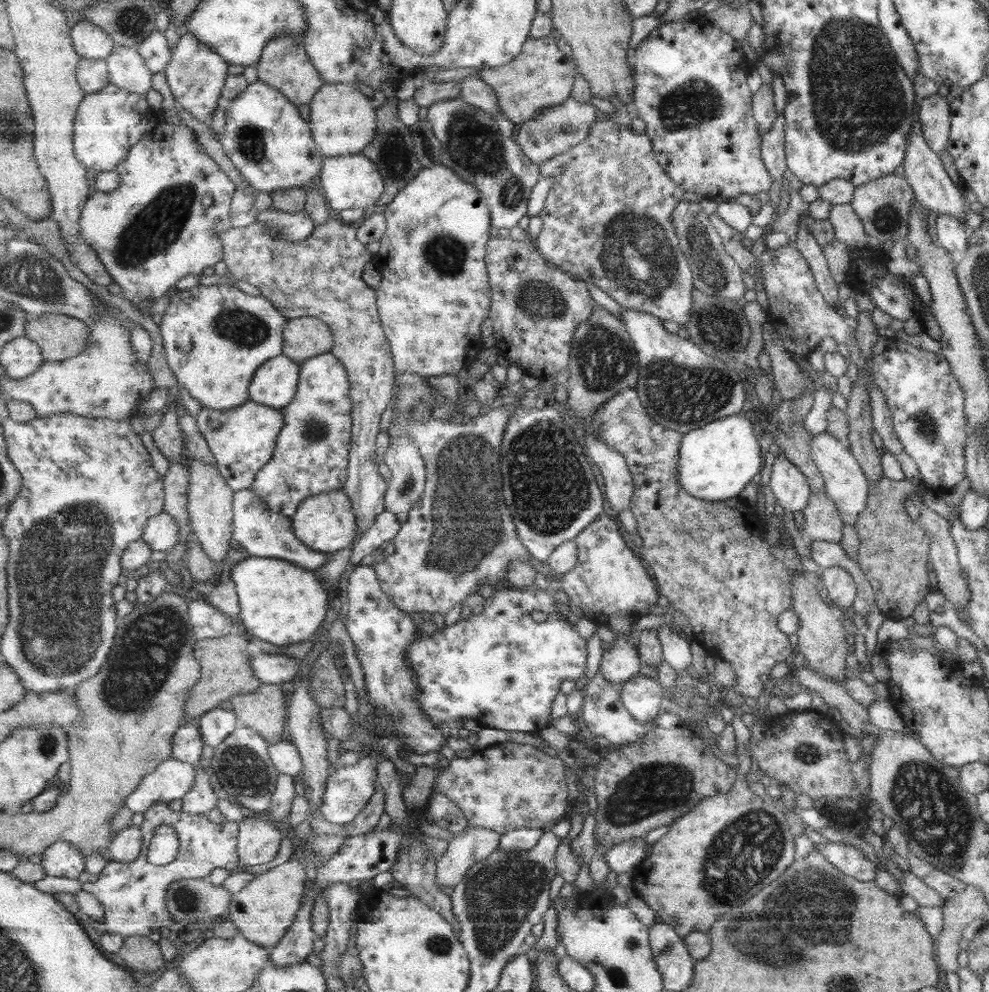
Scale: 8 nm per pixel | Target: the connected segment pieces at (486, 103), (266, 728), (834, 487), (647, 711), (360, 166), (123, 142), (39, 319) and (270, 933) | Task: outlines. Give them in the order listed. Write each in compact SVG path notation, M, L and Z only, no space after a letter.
M479 74L469 75L461 80L462 96L465 102L487 112L493 118L501 113L498 94L489 86L488 82L480 77Z
M264 683L255 692L232 696L229 701L240 725L257 730L266 742L273 744L283 741L288 695L288 687Z
M826 430L810 435L809 444L810 455L824 482L824 491L834 502L842 524L854 525L858 514L865 508L869 491L869 482L857 464L856 458L848 451L846 444Z
M637 675L623 684L622 701L641 724L649 724L661 712L664 686L657 678Z
M364 154L347 155L344 157L324 157L322 174L317 185L335 210L367 208L384 196L385 182L377 164Z
M109 83L99 92L86 93L83 102L81 102L74 130L74 150L76 157L82 162L81 164L85 168L91 169L95 174L116 171L117 166L121 166L121 162L128 157L133 146L139 144L143 132L147 130L147 128L137 128L135 124L131 124L131 126L129 124L117 124L117 122L125 122L123 114L129 110L129 104L131 104L131 112L135 108L135 104L139 104L141 114L145 110L149 114L149 104L147 104L145 95L133 94L130 90L113 83Z
M61 313L36 315L26 324L26 336L41 346L45 361L64 361L88 347L88 323Z
M288 860L255 877L249 884L233 895L228 914L245 938L271 950L282 941L293 926L304 902L307 870L304 862Z

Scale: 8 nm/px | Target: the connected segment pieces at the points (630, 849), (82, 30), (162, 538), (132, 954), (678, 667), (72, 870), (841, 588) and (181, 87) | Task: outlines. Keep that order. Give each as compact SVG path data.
M633 839L616 844L605 858L611 872L615 874L632 872L637 864L641 864L648 858L650 849L651 845L648 846L647 840Z
M84 19L72 27L71 35L76 51L85 58L106 60L116 45L108 32Z
M167 511L149 519L142 538L153 550L169 552L180 544L180 526Z
M153 936L127 937L119 956L130 970L141 970L141 972L153 972L166 962L156 937Z
M666 618L665 623L658 628L659 640L663 646L664 660L677 671L678 674L688 671L692 662L692 654L689 650L689 640L681 638L678 630Z
M66 840L52 844L42 857L41 864L51 876L76 879L86 870L86 857L81 849Z
M838 566L823 567L820 582L829 599L839 608L849 608L856 598L856 587L850 574Z
M182 31L173 51L171 62L164 70L176 104L187 110L197 121L210 124L217 107L224 103L221 92L229 76L231 63L201 42L193 33Z

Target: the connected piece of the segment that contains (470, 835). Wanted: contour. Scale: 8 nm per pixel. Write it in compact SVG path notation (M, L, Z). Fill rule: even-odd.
M480 826L455 833L447 851L437 858L438 886L456 887L474 864L485 861L500 848L501 837L502 834Z

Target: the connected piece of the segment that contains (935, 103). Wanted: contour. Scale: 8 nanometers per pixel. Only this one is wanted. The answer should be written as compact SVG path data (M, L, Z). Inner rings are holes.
M935 93L918 100L919 125L927 147L935 154L945 151L949 140L951 115L945 98Z

